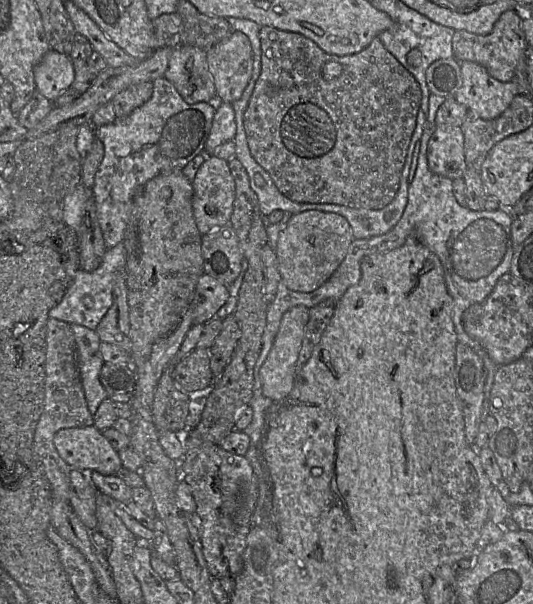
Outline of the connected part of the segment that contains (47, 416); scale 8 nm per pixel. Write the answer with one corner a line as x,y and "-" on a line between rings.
49,318
47,321
45,373
44,408
35,429
33,446
52,487
53,497
69,502
69,474
74,468
60,457
54,445
54,437
62,429
93,426
94,418
88,409
80,379
76,344
70,325
53,318

